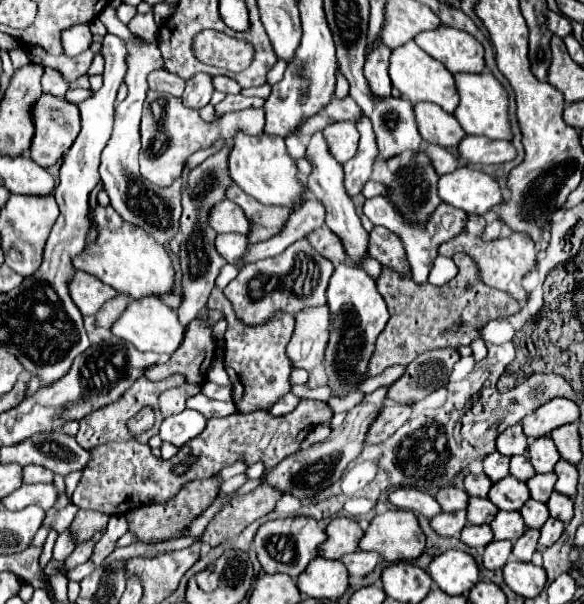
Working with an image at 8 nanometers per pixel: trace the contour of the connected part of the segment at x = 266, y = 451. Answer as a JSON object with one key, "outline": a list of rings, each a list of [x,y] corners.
{"outline":[[[300,400],[300,404],[284,416],[272,416],[270,412],[236,412],[226,418],[210,418],[204,432],[186,442],[170,460],[156,458],[148,444],[140,444],[134,438],[126,442],[102,444],[90,450],[92,458],[78,488],[74,490],[72,502],[78,508],[120,516],[140,506],[168,502],[188,482],[216,476],[222,468],[234,464],[238,458],[244,458],[248,464],[264,462],[270,470],[282,462],[282,458],[298,452],[300,442],[308,436],[308,432],[328,418],[332,418],[330,406],[316,400]]]}

